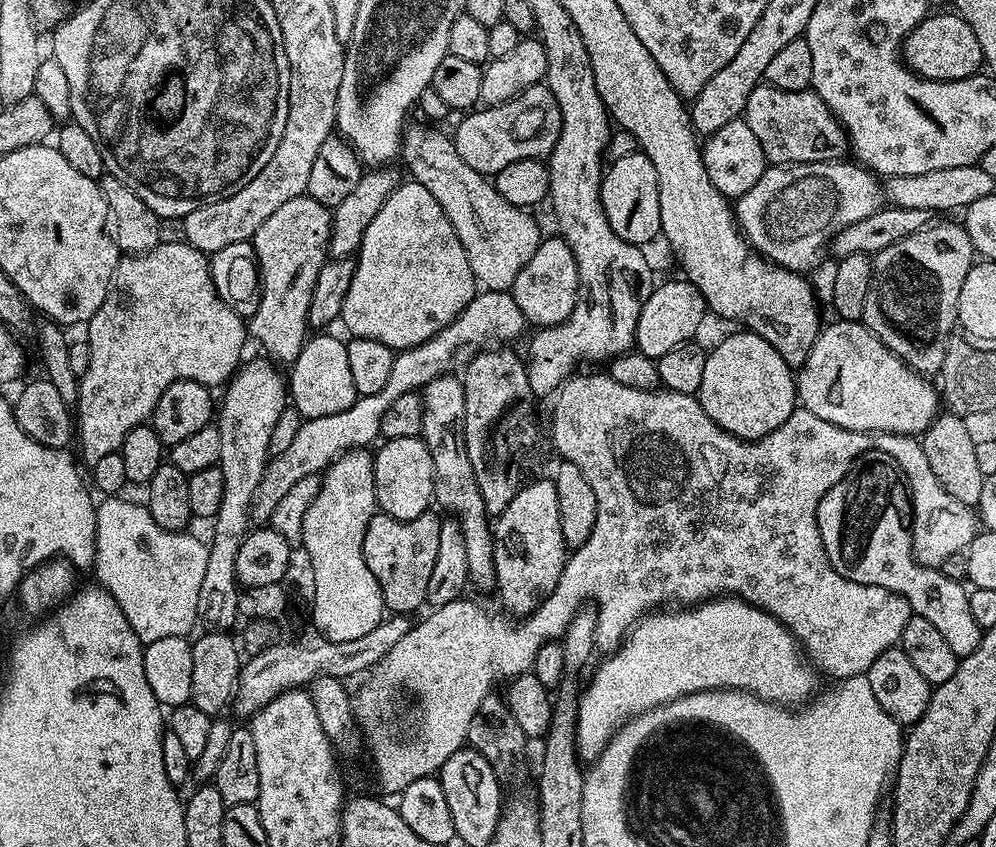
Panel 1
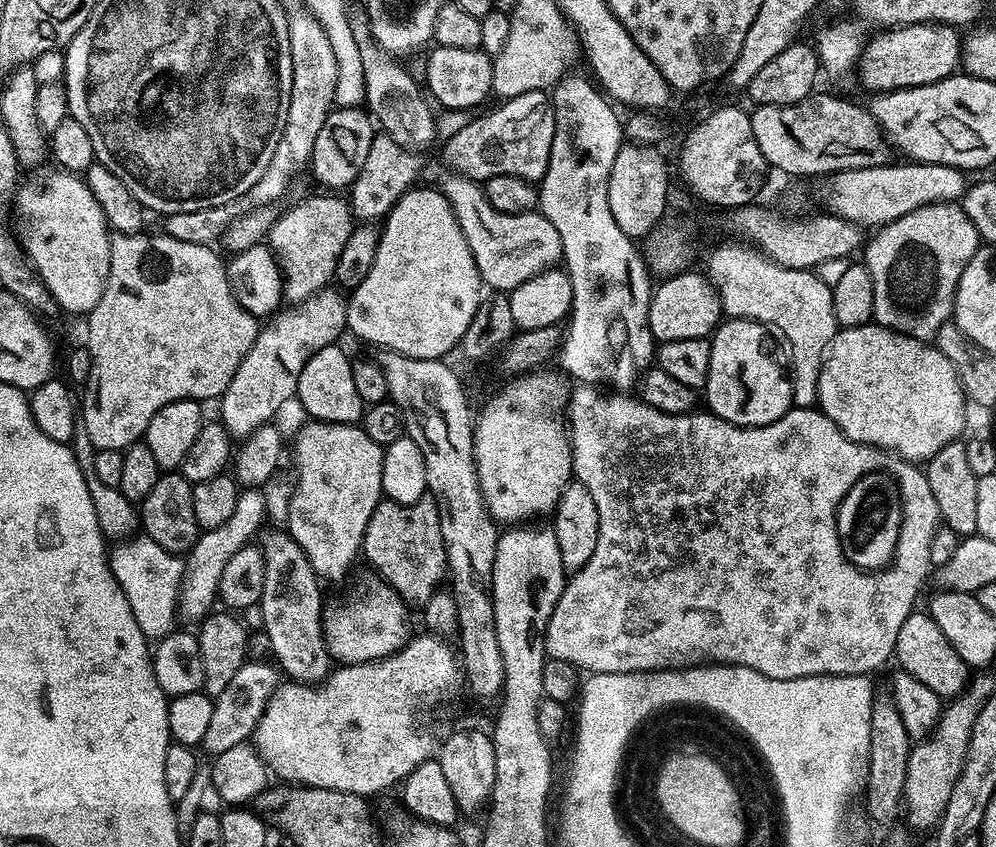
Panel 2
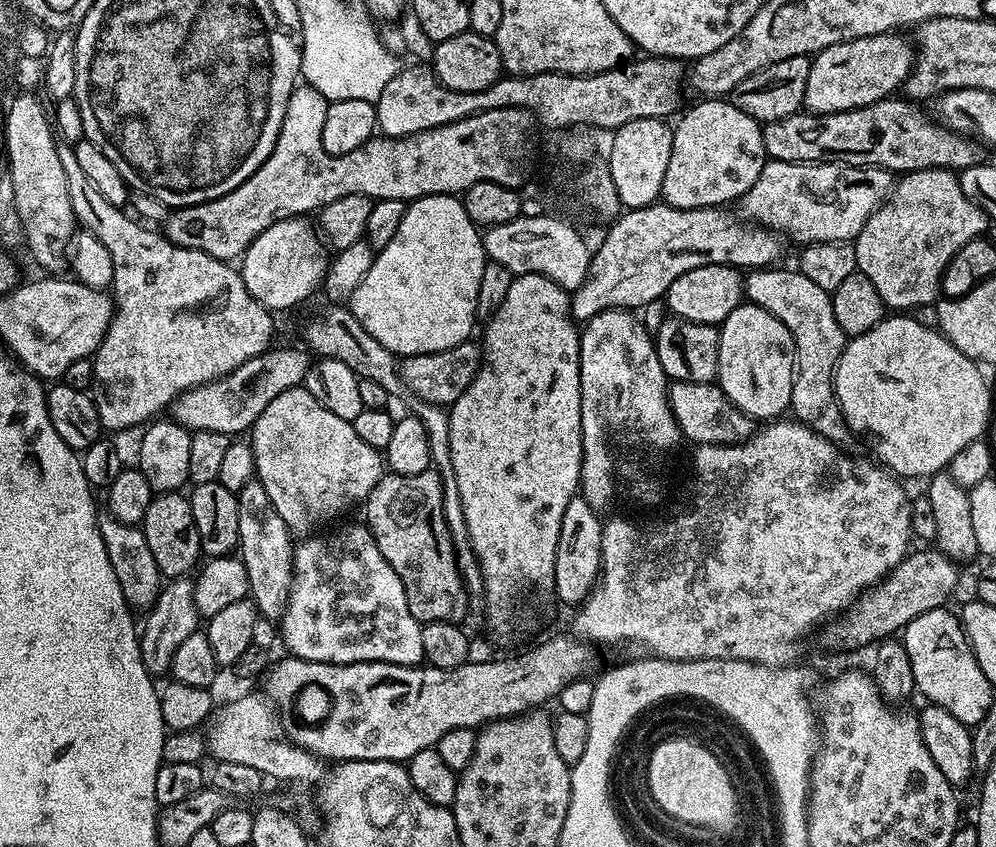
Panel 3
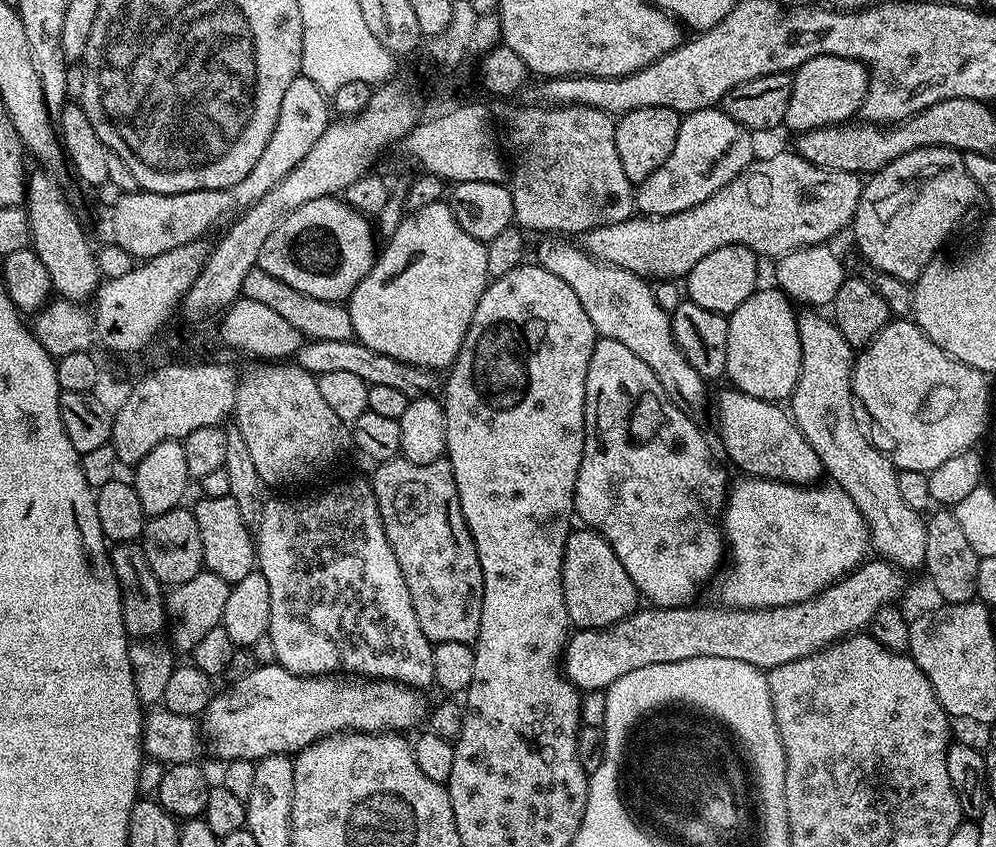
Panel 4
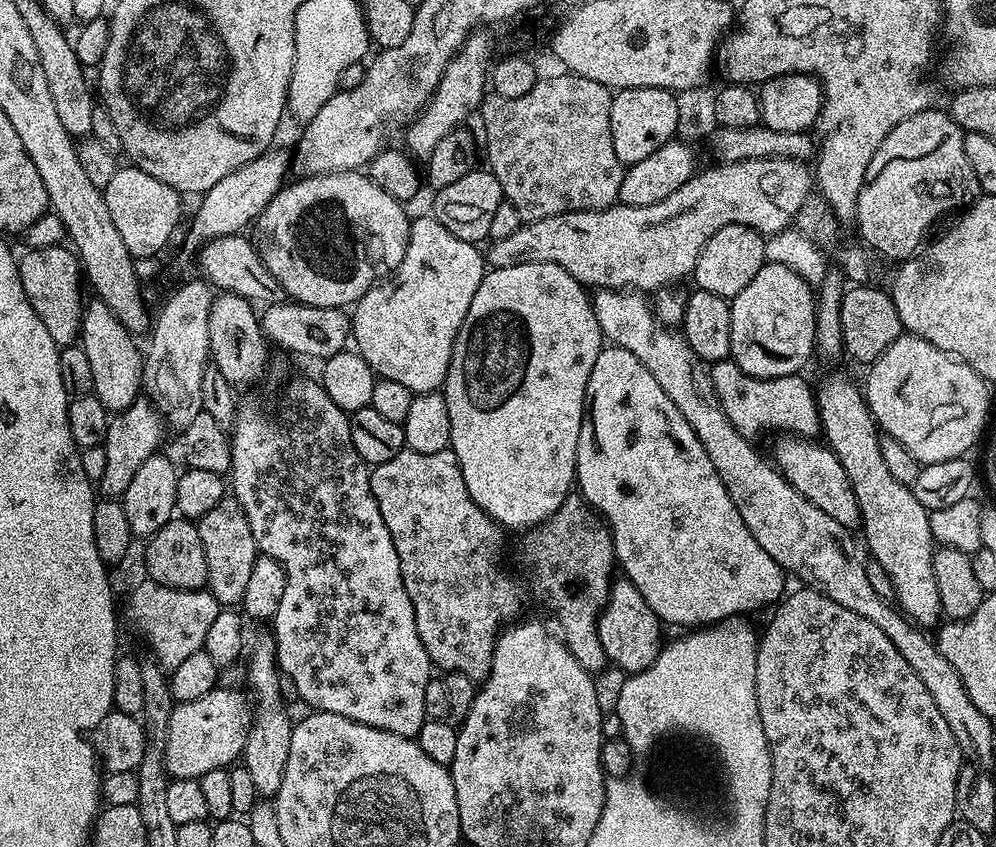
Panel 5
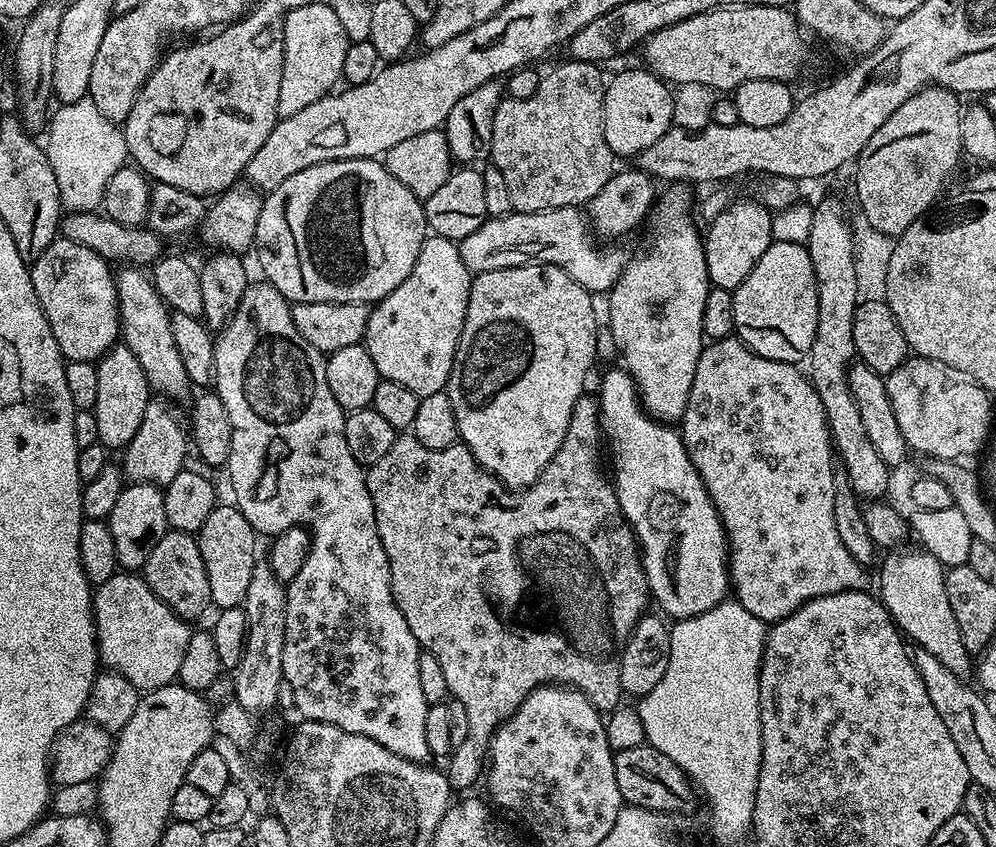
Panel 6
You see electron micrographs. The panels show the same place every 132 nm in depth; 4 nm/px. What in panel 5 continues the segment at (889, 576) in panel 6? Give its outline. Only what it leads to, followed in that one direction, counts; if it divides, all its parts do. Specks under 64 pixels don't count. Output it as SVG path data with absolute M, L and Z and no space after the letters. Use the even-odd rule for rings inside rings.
M828 376L815 389L820 411L820 432L829 448L842 462L850 486L858 498L862 533L868 543L871 559L882 564L896 591L895 603L913 624L932 630L941 623L938 586L934 583L929 511L914 498L911 487L897 482L882 458L878 425L864 400L864 393L844 376Z

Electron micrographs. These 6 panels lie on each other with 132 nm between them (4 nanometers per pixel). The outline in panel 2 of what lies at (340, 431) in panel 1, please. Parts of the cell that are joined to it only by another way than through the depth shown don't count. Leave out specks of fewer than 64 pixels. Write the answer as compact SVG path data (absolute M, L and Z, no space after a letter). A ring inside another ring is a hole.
M244 490L236 499L234 514L230 514L230 518L222 522L222 526L201 531L192 549L183 557L184 573L181 574L179 596L176 599L181 621L184 619L199 622L213 611L218 600L222 570L226 570L226 562L230 562L230 558L234 558L238 550L249 547L251 540L248 539L252 535L253 539L261 531L260 523L265 523L265 520L263 491Z

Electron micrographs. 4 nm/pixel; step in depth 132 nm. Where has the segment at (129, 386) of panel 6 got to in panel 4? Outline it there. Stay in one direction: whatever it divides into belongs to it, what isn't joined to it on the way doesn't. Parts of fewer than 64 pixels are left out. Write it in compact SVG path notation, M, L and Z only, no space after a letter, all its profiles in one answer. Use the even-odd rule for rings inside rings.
M36 170L26 180L26 211L28 213L28 230L30 247L46 266L50 274L53 293L62 300L77 302L91 301L101 287L102 277L96 265L94 244L88 241L82 225L76 221L70 205L64 201L64 192L48 170Z

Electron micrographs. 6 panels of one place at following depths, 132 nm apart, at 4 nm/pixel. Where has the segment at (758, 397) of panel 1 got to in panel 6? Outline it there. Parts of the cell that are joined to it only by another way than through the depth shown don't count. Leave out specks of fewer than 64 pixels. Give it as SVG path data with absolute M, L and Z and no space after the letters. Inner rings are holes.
M773 240L772 244L754 262L754 270L733 291L735 335L750 350L770 358L774 362L799 365L807 357L810 346L814 346L814 334L818 330L818 290L814 278L814 266L804 244Z

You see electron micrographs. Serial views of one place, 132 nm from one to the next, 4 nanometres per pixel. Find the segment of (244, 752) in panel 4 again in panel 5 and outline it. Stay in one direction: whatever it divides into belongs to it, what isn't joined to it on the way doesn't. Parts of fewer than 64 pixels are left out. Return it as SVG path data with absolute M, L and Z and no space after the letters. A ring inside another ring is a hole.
M218 686L194 702L175 705L169 718L168 745L165 750L165 770L171 779L199 780L202 774L228 768L243 757L254 712L249 697L241 692Z

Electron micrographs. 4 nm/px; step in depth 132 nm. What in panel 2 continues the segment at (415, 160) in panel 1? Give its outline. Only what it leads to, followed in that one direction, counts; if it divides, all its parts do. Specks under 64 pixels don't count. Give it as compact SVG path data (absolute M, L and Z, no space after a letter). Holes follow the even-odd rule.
M349 7L348 21L350 22L350 34L354 34L354 42L358 46L358 55L362 57L364 98L367 111L373 121L382 129L383 135L394 138L394 142L398 142L403 148L420 150L420 147L432 135L435 137L438 132L434 112L432 116L431 110L428 109L429 101L426 99L421 85L419 88L415 78L396 61L399 59L376 41L372 33L367 7ZM455 174L449 177L442 185L442 191L454 210L454 218L458 218L458 226L462 226L462 234L466 234L478 274L487 287L489 284L496 288L492 290L497 293L508 294L522 286L522 282L534 278L537 272L547 272L561 263L564 251L558 230L554 230L539 211L502 214L490 206L483 187L477 181Z

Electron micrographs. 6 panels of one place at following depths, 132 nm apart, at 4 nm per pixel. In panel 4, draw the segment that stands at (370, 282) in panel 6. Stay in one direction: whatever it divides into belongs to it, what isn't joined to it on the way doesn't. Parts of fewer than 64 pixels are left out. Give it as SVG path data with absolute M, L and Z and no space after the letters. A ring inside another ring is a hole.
M339 195L314 198L291 212L266 238L258 267L310 298L347 301L378 255L374 224Z

